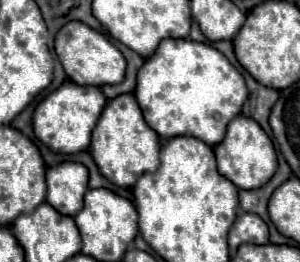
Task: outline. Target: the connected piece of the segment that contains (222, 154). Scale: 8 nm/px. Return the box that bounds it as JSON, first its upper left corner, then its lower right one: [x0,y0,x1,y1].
[214,114,276,190]

